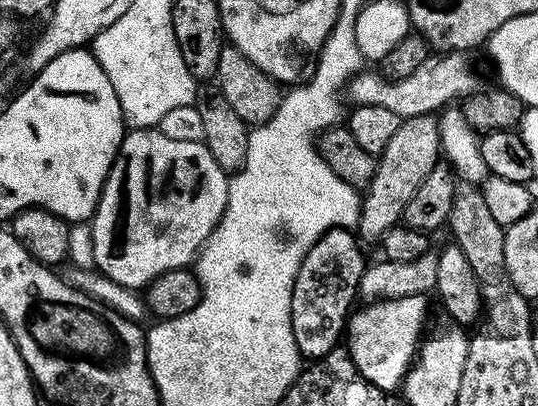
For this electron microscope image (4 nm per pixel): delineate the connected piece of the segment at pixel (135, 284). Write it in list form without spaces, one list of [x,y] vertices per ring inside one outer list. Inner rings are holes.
[[[157,128],[136,129],[127,132],[123,136],[122,146],[118,148],[118,156],[114,158],[114,166],[110,168],[110,174],[106,176],[94,216],[89,222],[94,269],[116,284],[123,285],[130,290],[142,291],[146,286],[152,284],[161,273],[193,266],[198,252],[202,249],[202,244],[208,239],[208,235],[212,235],[212,231],[218,226],[226,210],[228,191],[232,187],[229,180],[226,182],[226,177],[228,177],[227,170],[222,169],[220,163],[216,163],[216,159],[212,159],[212,151],[208,151],[205,141],[184,143],[177,139],[168,139],[165,135],[160,135]]]

